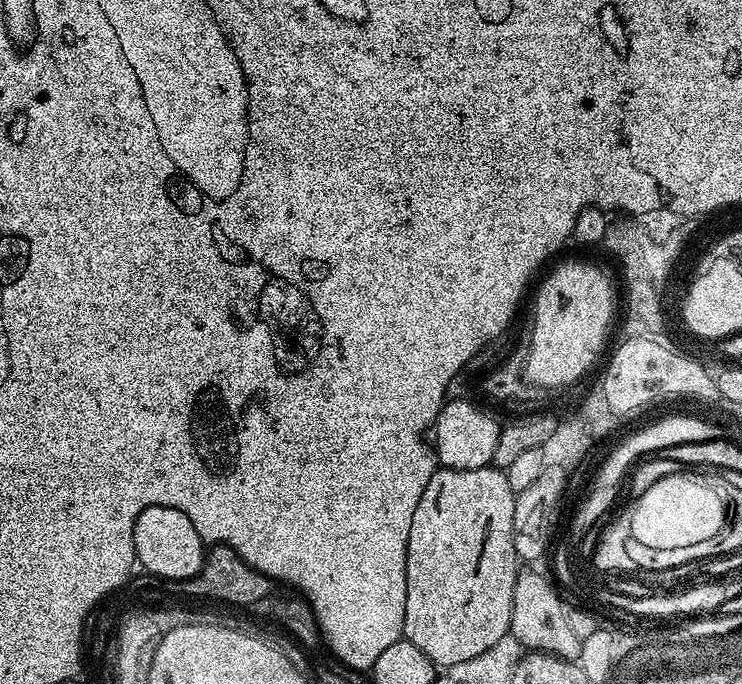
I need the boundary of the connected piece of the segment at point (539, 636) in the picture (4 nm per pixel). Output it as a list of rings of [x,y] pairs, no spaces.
[[[517,571],[510,629],[511,639],[516,639],[524,648],[532,648],[528,650],[536,654],[560,656],[563,660],[573,656],[576,661],[579,661],[581,640],[574,636],[573,630],[570,630],[568,608],[560,601],[559,594],[552,589],[553,581],[549,580],[536,572]]]

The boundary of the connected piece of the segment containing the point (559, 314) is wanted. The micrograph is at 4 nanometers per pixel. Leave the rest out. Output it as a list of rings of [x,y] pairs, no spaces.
[[[568,260],[560,264],[540,284],[536,292],[536,305],[532,308],[532,345],[526,348],[523,377],[530,385],[541,390],[564,388],[576,384],[596,364],[604,343],[608,340],[608,327],[612,324],[612,311],[616,304],[612,301],[612,284],[604,277],[600,268],[583,264],[580,260]]]

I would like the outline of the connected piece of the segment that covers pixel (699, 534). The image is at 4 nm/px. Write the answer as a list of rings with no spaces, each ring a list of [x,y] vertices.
[[[684,470],[664,476],[650,490],[635,497],[634,503],[636,523],[632,529],[647,546],[676,548],[676,544],[696,544],[696,540],[704,540],[704,536],[712,536],[720,528],[720,500],[716,500],[716,492],[696,484],[696,480],[684,480]]]

